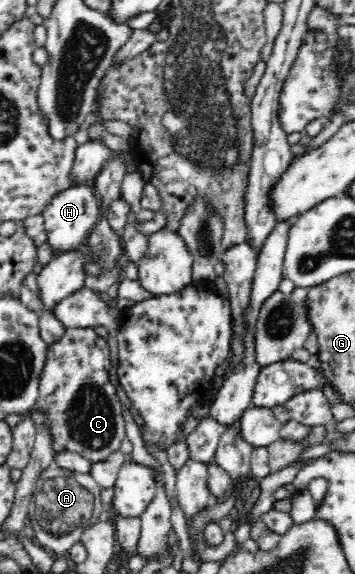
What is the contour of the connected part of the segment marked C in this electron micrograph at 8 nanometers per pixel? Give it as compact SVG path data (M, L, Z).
M93 327L66 329L59 340L50 344L47 361L40 377L39 397L33 408L43 410L47 414L49 420L47 424L52 431L55 452L70 450L94 463L120 450L122 441L126 439L126 421L124 421L122 405L116 396L118 387L110 380L113 357L114 350L110 339L100 337Z

